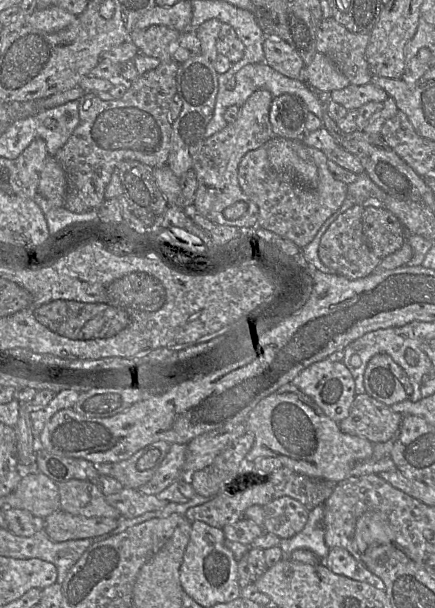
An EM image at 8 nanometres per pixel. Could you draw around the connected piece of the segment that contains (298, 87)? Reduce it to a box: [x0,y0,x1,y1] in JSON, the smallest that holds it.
[204,62,323,139]

